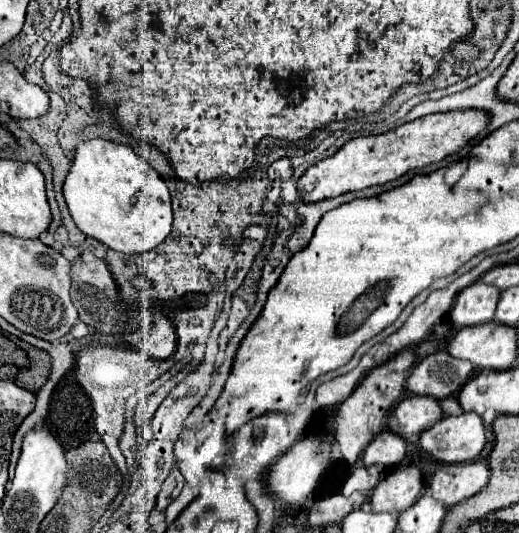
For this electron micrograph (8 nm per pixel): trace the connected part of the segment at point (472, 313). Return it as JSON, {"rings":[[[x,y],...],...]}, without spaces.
{"rings":[[[475,281],[465,287],[451,309],[451,321],[457,329],[469,325],[481,325],[493,321],[495,307],[499,301],[499,289],[495,285],[487,285],[485,281]]]}

